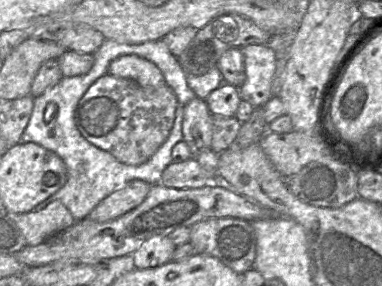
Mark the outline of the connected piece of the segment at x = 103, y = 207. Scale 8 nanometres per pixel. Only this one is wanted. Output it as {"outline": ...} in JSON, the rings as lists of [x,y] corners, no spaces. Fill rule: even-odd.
{"outline":[[[134,179],[121,189],[100,201],[86,218],[96,222],[107,222],[116,219],[139,206],[146,198],[151,185]]]}

